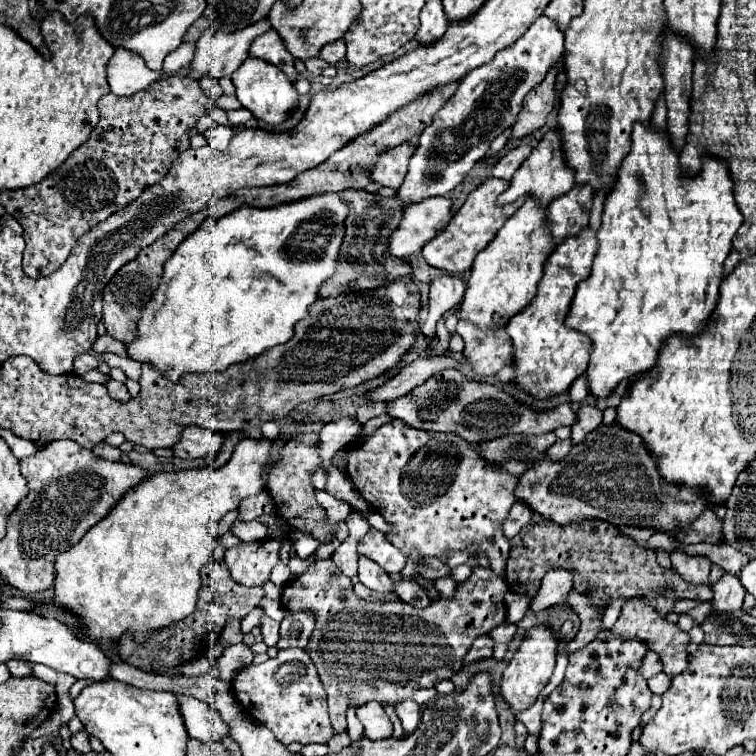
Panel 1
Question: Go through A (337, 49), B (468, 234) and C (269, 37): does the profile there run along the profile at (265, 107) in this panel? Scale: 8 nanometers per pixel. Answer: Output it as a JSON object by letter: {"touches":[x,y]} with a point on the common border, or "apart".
{"A":"apart","B":"apart","C":{"touches":[273,65]}}

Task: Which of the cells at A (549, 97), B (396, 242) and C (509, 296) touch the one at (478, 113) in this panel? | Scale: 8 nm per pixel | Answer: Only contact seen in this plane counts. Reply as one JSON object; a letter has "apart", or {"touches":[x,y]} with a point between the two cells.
{"A":{"touches":[528,92]},"B":{"touches":[423,200]},"C":"apart"}

